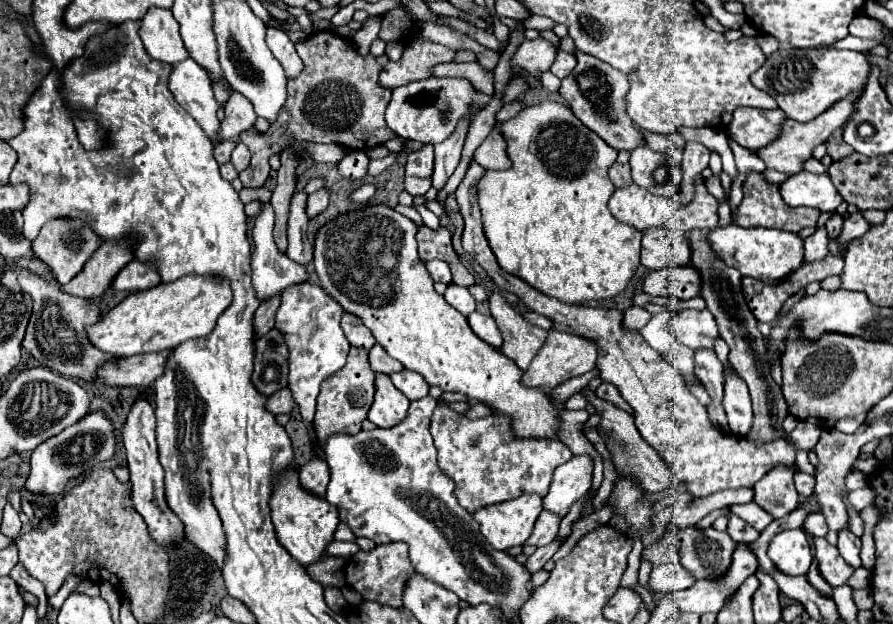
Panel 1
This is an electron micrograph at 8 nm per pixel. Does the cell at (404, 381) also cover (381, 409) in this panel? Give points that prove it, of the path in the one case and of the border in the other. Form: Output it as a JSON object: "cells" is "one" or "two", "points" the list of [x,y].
{"cells":"two","points":[[390,375],[392,384],[411,401]]}

